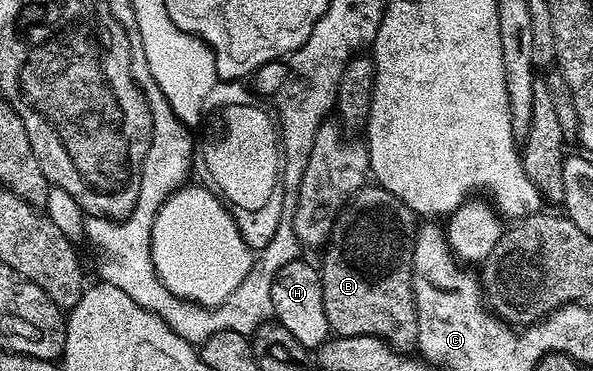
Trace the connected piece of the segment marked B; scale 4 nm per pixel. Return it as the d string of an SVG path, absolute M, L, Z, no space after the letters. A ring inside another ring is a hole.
M378 183L364 184L362 189L351 196L351 200L343 206L338 219L335 220L331 239L322 250L323 265L318 266L325 319L332 334L340 337L373 335L388 341L400 351L411 351L418 346L419 320L411 282L416 232L416 214L411 212L404 201L385 191Z

